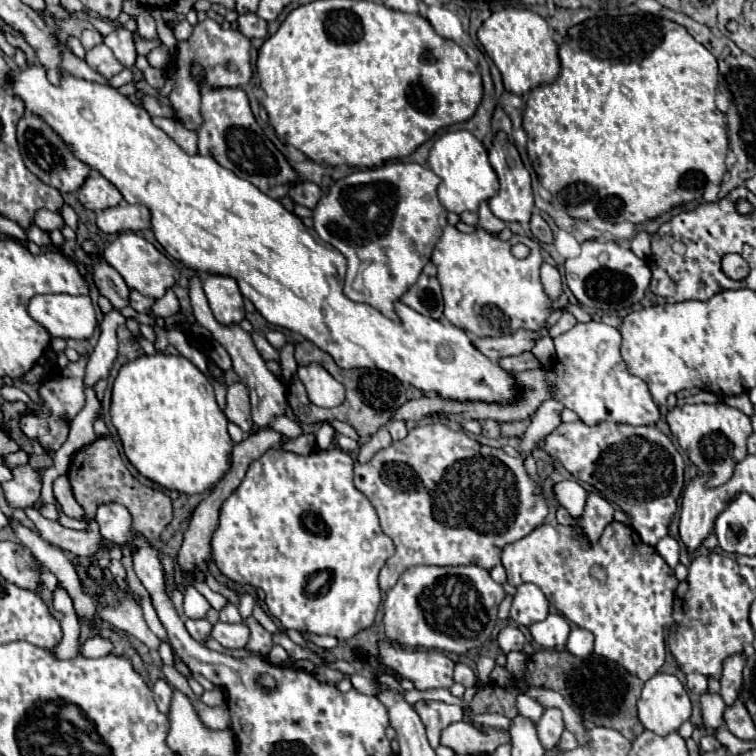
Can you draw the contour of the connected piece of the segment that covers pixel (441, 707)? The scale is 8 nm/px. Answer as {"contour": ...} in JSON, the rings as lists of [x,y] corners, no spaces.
{"contour":[[[419,701],[415,703],[415,711],[419,713],[427,729],[427,739],[433,747],[439,747],[439,733],[447,725],[463,719],[463,711],[459,705],[447,705],[443,701]]]}

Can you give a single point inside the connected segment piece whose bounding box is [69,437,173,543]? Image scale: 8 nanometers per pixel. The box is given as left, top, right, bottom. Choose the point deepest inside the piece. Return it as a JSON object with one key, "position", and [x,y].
{"position":[98,475]}

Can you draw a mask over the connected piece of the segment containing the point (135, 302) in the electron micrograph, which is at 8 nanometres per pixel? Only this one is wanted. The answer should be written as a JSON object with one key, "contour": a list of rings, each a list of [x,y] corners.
{"contour":[[[131,291],[131,307],[133,307],[137,313],[147,313],[147,315],[153,315],[153,313],[151,313],[151,305],[153,305],[153,299],[143,297],[141,293]]]}

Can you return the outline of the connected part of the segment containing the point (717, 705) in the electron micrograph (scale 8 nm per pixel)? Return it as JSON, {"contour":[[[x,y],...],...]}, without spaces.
{"contour":[[[703,693],[701,695],[701,705],[703,705],[703,725],[707,733],[717,733],[719,727],[725,725],[723,721],[723,711],[725,711],[725,703],[719,695],[709,695]]]}

